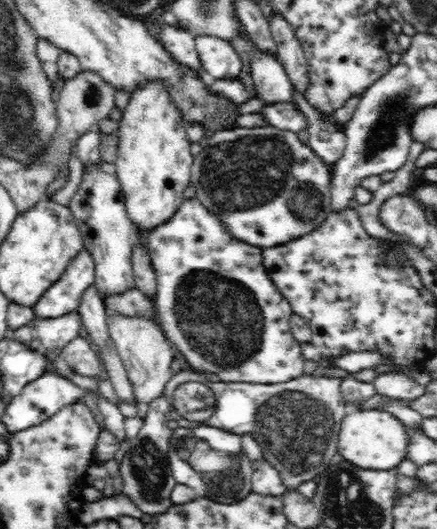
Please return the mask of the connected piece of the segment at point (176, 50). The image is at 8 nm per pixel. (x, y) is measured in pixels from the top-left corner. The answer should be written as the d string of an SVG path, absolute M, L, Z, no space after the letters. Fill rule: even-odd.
M167 24L162 26L158 41L180 65L198 71L207 83L212 82L213 78L201 70L201 61L195 48L194 35L184 29Z

